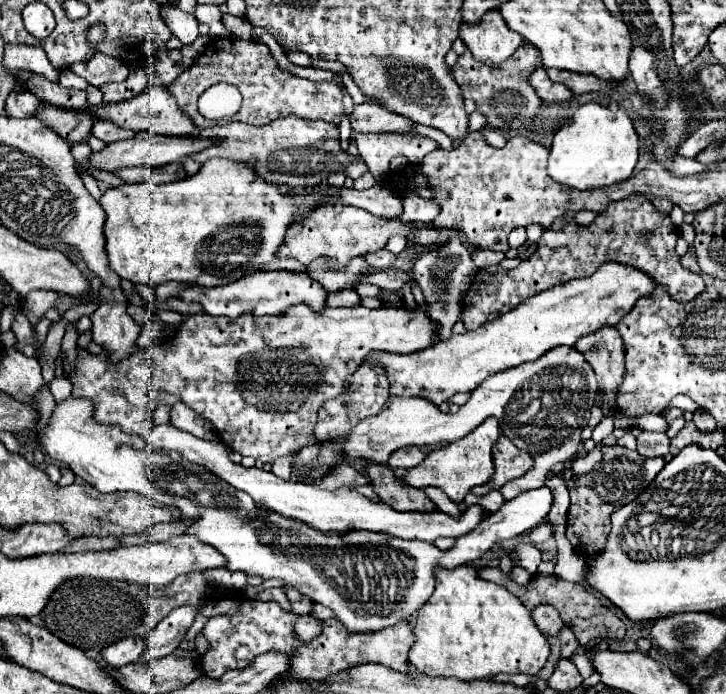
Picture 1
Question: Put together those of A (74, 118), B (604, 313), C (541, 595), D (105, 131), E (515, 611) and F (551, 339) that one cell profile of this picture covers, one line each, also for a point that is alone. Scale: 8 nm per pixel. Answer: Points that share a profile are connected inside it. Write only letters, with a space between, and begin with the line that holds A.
A
B F
C
D
E

